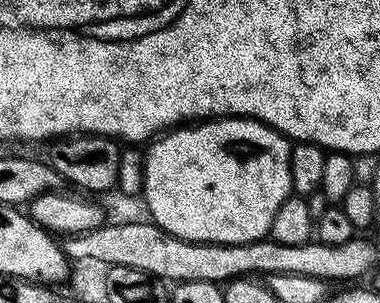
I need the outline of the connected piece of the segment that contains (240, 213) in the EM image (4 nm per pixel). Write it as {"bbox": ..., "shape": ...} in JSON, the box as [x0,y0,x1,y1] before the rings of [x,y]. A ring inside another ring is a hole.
{"bbox":[143,118,293,244],"shape":[[[210,118],[198,120],[192,124],[182,124],[160,136],[152,139],[144,151],[145,156],[145,188],[143,199],[149,209],[148,217],[161,226],[169,234],[179,236],[183,240],[192,242],[218,242],[219,244],[243,244],[244,242],[259,242],[268,235],[271,220],[275,220],[275,212],[279,212],[279,204],[290,197],[293,185],[291,184],[291,168],[289,167],[290,139],[272,130],[267,124],[256,122],[253,118]]]}

